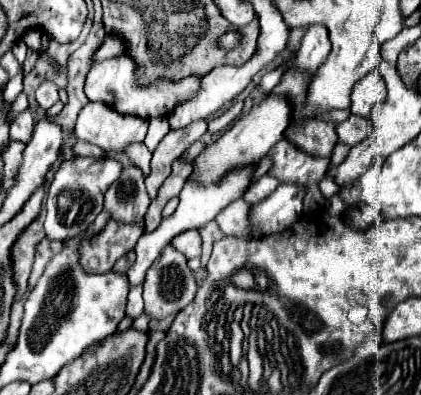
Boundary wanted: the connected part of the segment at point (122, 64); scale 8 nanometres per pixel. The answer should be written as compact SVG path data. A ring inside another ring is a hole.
M121 55L115 59L95 63L95 67L91 67L91 71L87 73L87 81L85 81L85 95L89 101L107 103L119 113L153 119L153 117L167 117L171 111L175 111L175 107L179 107L179 103L193 99L199 93L201 79L203 79L201 75L191 75L187 79L177 79L177 81L159 77L147 85L141 85L137 79L135 59Z

